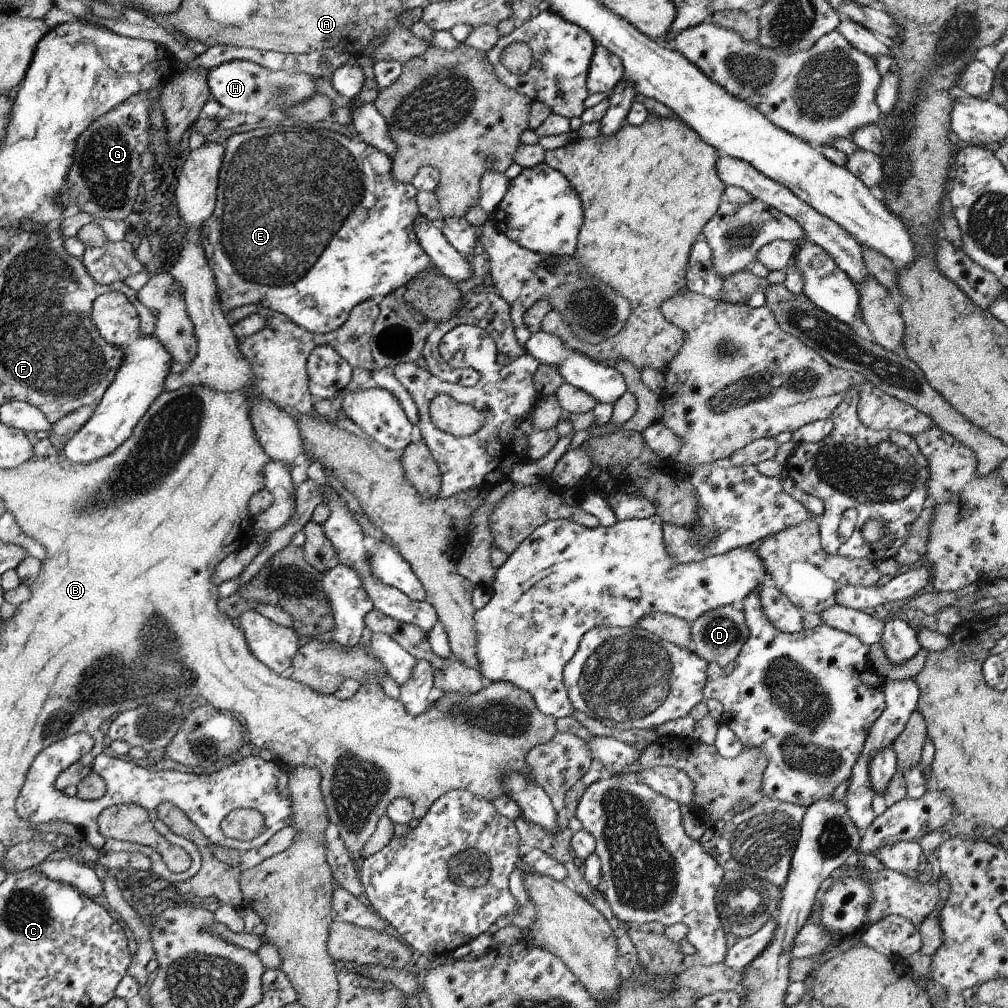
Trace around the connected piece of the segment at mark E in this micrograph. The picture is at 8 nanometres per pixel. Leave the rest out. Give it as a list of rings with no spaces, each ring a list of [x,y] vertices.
[[[277,126],[253,129],[244,133],[234,133],[226,141],[225,144],[226,152],[224,155],[224,162],[222,163],[220,169],[219,181],[217,184],[217,201],[216,206],[213,210],[212,216],[204,222],[202,226],[202,248],[204,248],[204,254],[206,254],[206,260],[208,260],[208,266],[212,269],[212,274],[214,274],[214,280],[216,280],[218,298],[223,300],[222,306],[226,314],[231,313],[234,308],[242,308],[246,305],[260,305],[270,310],[282,313],[290,320],[295,321],[302,328],[309,329],[311,333],[322,333],[326,334],[336,330],[341,324],[344,324],[346,320],[349,319],[350,311],[353,310],[357,304],[364,302],[365,300],[372,299],[373,296],[387,296],[394,293],[395,290],[404,290],[404,287],[410,280],[414,280],[416,276],[422,274],[422,272],[427,272],[433,269],[430,257],[424,252],[424,249],[420,246],[418,242],[418,237],[414,232],[414,220],[418,218],[421,214],[419,213],[419,206],[417,205],[416,194],[418,191],[414,188],[412,183],[402,183],[394,181],[391,175],[391,169],[393,164],[393,158],[390,158],[388,154],[376,150],[374,146],[366,144],[366,142],[361,139],[348,138],[338,132],[332,132],[328,129],[306,129],[298,128],[298,130],[288,130],[288,128],[278,128]]]

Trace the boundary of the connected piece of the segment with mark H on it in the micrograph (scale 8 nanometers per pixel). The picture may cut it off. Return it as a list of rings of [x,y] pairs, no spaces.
[[[245,60],[228,61],[209,70],[208,86],[211,96],[221,104],[224,111],[243,113],[248,120],[257,121],[281,121],[285,118],[284,110],[302,104],[310,96],[317,94],[316,82],[305,72],[297,70],[272,72]]]

